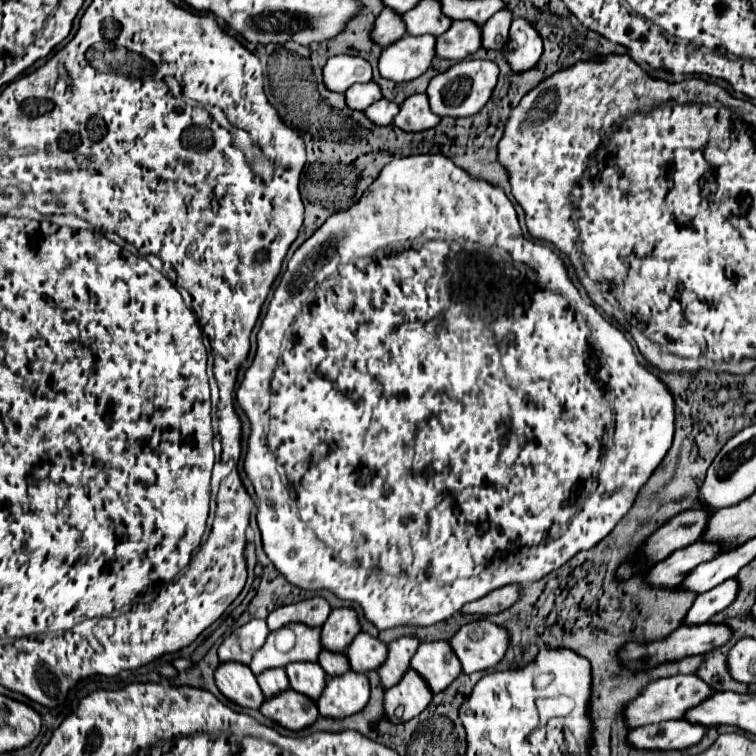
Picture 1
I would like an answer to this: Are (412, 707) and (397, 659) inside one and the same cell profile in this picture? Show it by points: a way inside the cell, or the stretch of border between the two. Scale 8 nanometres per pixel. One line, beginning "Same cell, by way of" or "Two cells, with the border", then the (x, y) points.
Two cells, with the border (385, 689), (394, 687), (396, 684), (398, 684), (398, 682), (402, 679), (402, 676), (404, 676), (404, 674), (408, 671), (408, 668), (410, 667)

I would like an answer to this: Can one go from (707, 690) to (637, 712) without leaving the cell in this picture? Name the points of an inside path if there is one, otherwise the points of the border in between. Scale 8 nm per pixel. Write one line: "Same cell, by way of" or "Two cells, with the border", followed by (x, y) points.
Same cell, by way of (697, 698)

